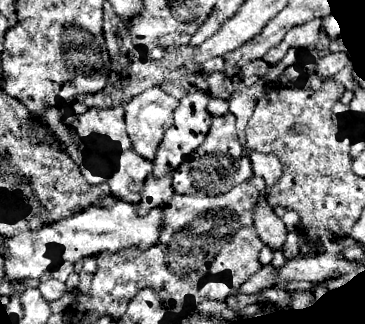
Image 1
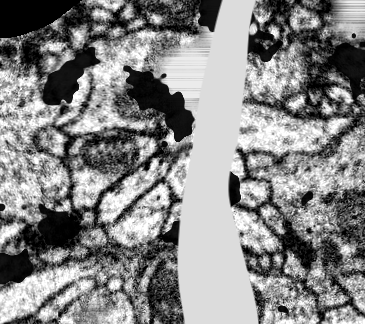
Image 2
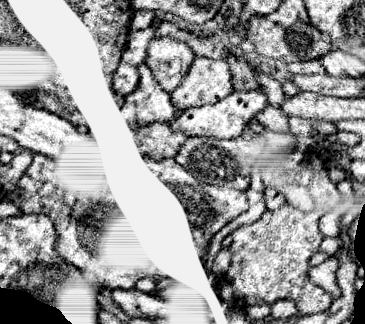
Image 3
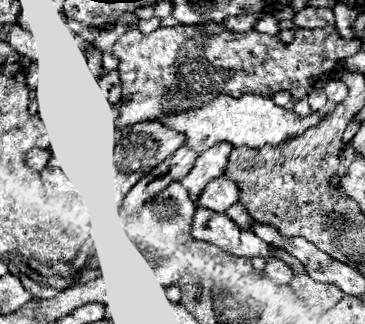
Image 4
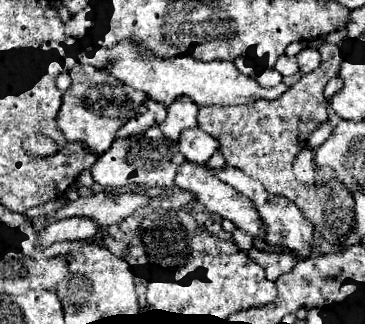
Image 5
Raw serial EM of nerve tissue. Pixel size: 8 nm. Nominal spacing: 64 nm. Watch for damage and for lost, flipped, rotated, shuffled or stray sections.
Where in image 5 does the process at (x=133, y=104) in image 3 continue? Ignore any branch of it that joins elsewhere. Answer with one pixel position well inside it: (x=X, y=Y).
(x=182, y=116)

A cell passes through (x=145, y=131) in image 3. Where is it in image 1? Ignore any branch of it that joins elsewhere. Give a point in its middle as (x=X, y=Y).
(x=157, y=191)

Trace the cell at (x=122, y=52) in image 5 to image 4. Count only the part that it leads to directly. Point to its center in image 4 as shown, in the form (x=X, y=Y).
(x=254, y=119)

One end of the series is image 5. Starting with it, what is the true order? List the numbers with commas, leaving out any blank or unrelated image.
5, 4, 2, 1, 3

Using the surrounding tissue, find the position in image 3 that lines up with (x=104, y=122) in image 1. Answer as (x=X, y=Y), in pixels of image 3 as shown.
(x=172, y=53)

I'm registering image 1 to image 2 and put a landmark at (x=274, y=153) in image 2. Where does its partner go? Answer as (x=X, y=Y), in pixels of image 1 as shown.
(x=100, y=212)

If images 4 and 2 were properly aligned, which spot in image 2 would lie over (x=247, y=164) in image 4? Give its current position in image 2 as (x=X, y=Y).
(x=268, y=166)

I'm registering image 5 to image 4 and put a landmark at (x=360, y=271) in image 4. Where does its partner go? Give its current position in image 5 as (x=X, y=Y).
(x=322, y=241)

